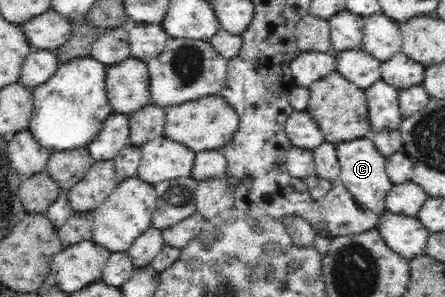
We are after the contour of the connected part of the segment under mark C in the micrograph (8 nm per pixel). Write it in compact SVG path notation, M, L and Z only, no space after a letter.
M364 136L346 142L335 144L336 154L340 162L339 178L345 188L354 196L357 203L362 207L368 207L370 211L378 213L379 216L384 212L383 200L386 193L390 191L389 175L385 170L385 157L376 149L376 144L371 136Z

